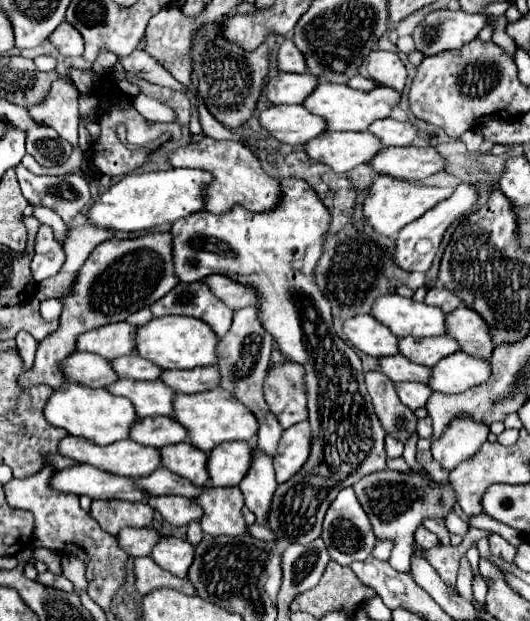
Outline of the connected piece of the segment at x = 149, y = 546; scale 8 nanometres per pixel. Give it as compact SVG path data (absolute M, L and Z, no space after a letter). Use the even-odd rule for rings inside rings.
M125 528L117 534L119 538L119 546L129 552L129 556L137 558L137 556L149 556L149 552L153 550L153 544L157 544L161 538L165 538L165 534L161 530L155 528Z

